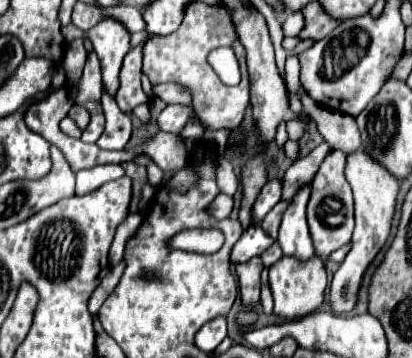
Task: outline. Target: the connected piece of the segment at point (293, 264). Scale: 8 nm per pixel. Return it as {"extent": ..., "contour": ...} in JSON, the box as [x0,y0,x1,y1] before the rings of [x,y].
{"extent":[269,257,327,321],"contour":[[[283,257],[281,261],[277,261],[271,271],[269,271],[269,289],[273,293],[275,299],[275,309],[273,313],[285,321],[295,321],[295,319],[303,319],[311,313],[315,313],[325,299],[325,289],[327,289],[327,273],[325,273],[325,265],[321,263],[319,257],[313,257],[305,263],[291,259],[291,257]]]}

